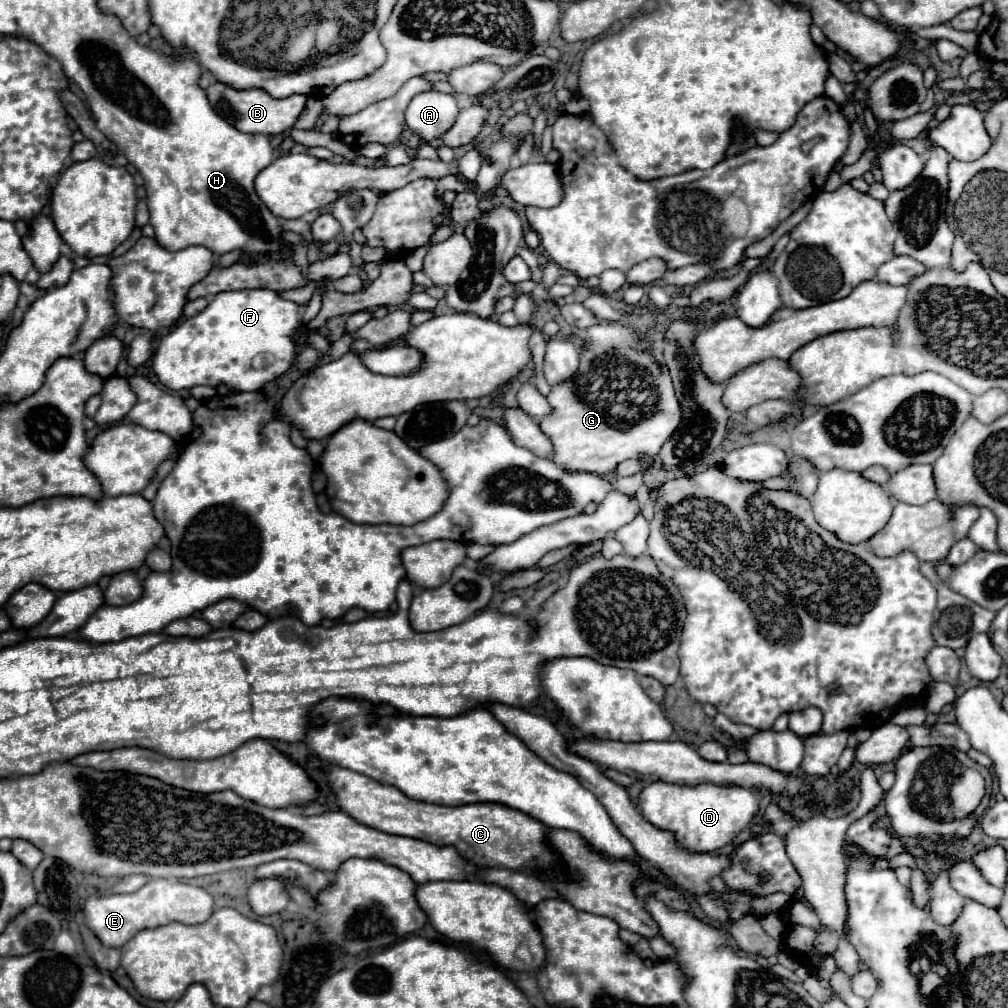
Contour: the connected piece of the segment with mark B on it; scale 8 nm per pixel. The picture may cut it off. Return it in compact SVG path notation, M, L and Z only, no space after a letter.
M214 82L206 88L208 100L214 106L214 110L226 120L230 122L234 128L246 132L246 134L280 134L288 128L294 126L296 118L300 116L300 112L306 106L306 96L302 94L294 94L290 98L284 100L276 100L272 98L268 92L260 90L260 88L248 88L248 90L236 90L228 84L222 82Z

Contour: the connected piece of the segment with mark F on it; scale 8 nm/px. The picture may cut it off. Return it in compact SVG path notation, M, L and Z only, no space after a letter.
M236 290L216 294L210 304L192 318L174 326L152 356L152 368L158 382L170 390L190 390L194 386L228 386L236 392L256 392L266 382L282 376L296 362L296 332L302 326L300 306L284 300L272 290Z

